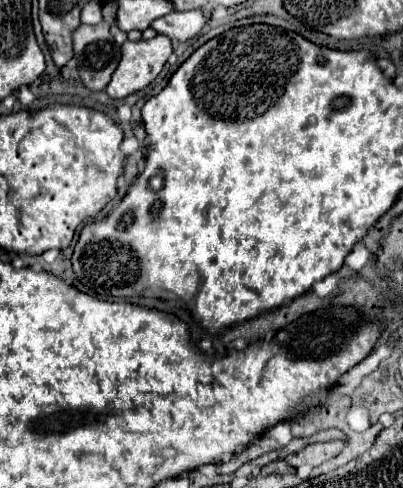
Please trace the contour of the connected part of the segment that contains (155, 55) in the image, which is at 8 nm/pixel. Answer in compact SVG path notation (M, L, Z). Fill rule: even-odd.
M162 34L154 36L152 40L126 40L122 44L120 64L106 88L108 96L126 98L128 94L148 86L160 74L172 50L172 40Z

